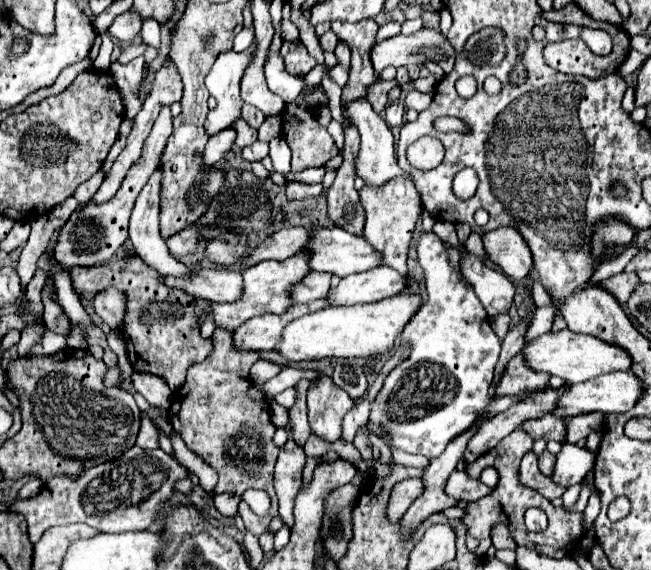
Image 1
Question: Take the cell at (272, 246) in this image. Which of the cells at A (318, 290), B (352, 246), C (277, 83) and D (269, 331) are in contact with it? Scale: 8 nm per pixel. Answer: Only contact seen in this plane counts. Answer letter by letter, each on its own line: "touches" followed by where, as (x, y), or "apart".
A: apart
B: touches (308, 237)
C: apart
D: apart

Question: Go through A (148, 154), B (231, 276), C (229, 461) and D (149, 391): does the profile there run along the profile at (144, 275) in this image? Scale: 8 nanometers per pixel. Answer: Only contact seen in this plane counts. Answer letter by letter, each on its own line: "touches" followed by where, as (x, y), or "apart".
A: touches (92, 265)
B: touches (177, 287)
C: touches (195, 363)
D: touches (159, 377)

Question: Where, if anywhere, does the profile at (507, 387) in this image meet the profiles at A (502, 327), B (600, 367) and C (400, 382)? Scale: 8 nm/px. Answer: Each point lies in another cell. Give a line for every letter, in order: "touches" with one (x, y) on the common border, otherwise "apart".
A: apart
B: touches (531, 367)
C: touches (511, 395)

